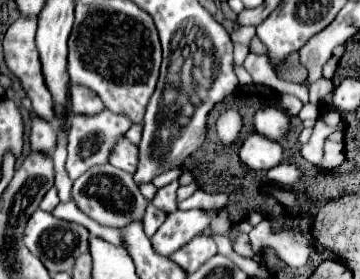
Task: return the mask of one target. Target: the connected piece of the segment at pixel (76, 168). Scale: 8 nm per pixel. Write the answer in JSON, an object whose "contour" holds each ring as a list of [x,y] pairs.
{"contour":[[[103,110],[97,118],[71,118],[69,156],[65,170],[71,180],[77,180],[89,166],[107,162],[113,138],[123,136],[131,122],[125,116]]]}

